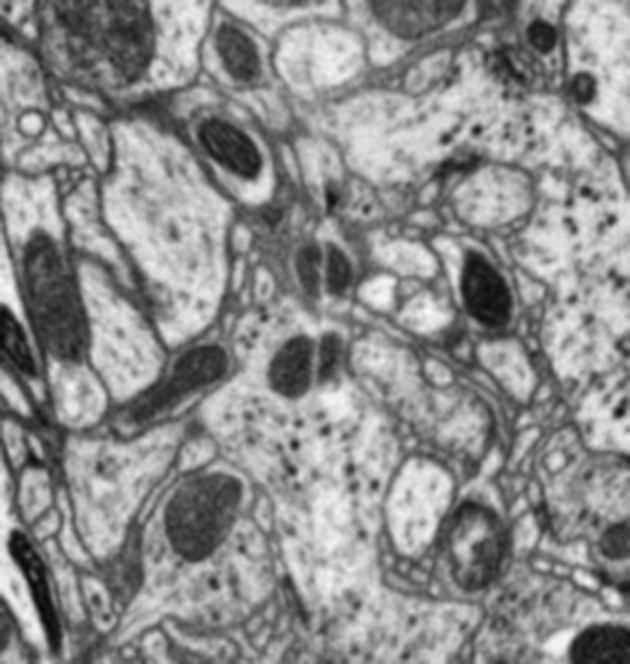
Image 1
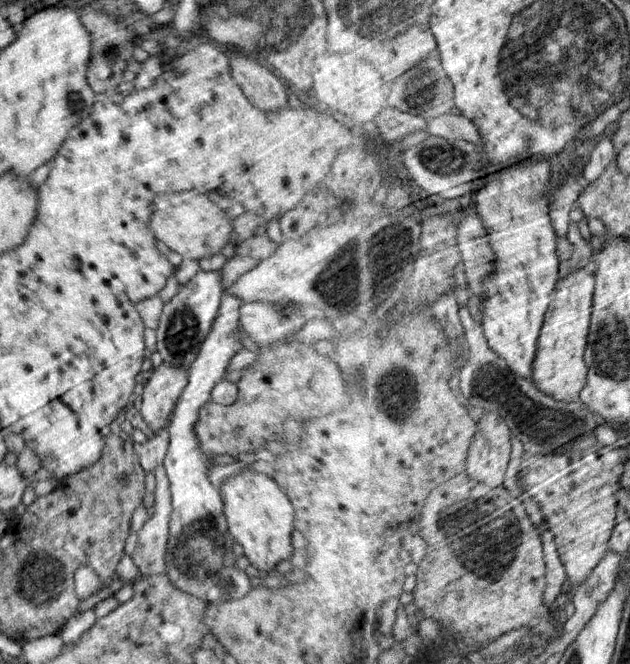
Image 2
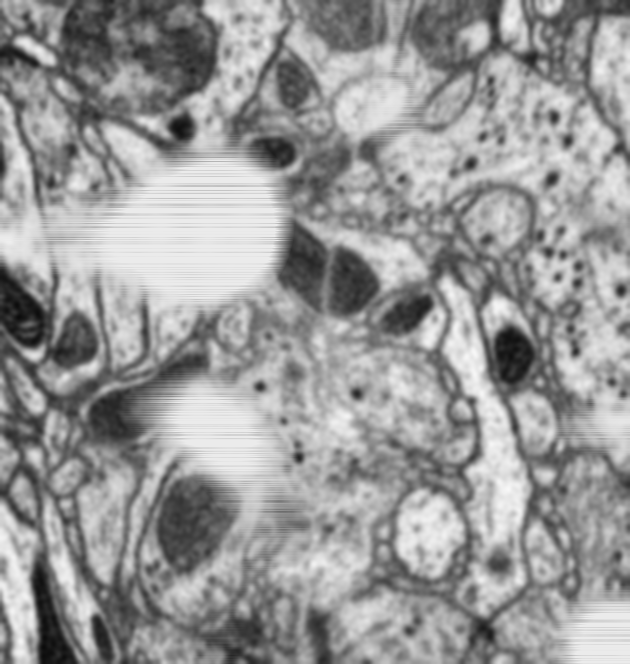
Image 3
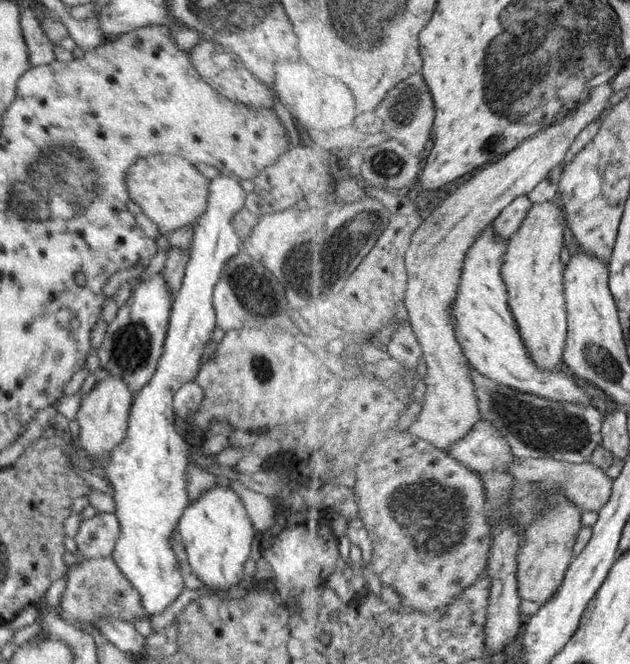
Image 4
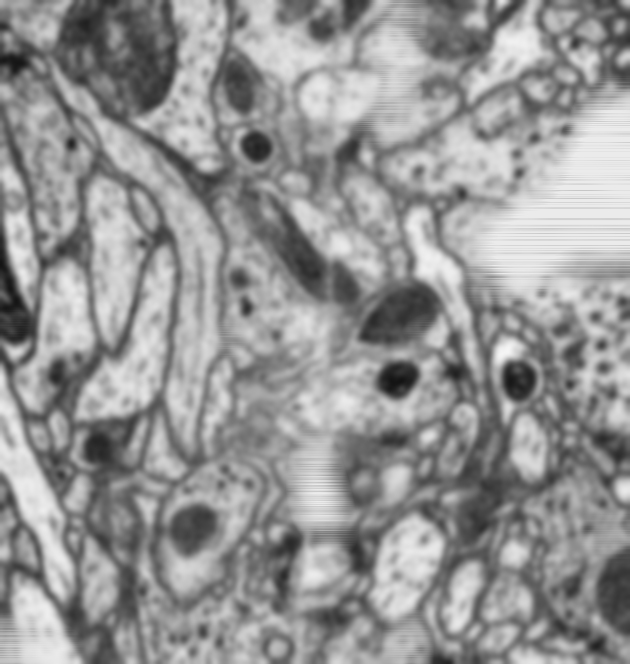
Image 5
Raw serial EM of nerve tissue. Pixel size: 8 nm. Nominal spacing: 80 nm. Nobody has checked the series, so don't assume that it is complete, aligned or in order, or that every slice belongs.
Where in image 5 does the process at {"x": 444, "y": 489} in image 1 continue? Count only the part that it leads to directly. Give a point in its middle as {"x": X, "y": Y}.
{"x": 411, "y": 553}

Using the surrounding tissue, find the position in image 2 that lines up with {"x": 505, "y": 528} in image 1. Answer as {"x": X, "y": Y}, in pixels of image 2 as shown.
{"x": 169, "y": 544}

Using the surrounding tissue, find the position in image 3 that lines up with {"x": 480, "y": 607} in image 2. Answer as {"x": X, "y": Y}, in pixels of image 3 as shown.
{"x": 188, "y": 604}

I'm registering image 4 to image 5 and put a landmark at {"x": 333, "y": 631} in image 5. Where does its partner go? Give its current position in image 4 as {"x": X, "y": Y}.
{"x": 278, "y": 617}

